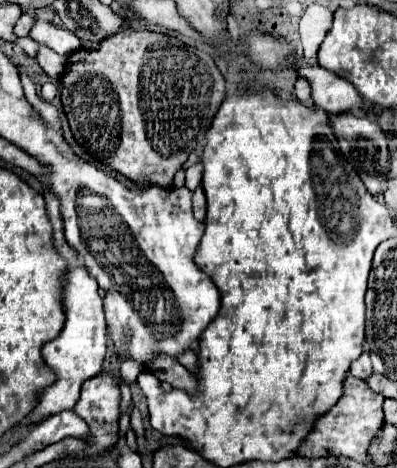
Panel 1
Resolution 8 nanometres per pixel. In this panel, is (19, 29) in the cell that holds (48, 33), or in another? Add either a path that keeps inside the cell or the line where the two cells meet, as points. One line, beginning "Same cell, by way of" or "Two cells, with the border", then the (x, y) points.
Two cells, with the border (28, 37), (28, 34), (30, 34), (30, 28), (32, 28), (32, 24), (34, 24), (35, 19)

